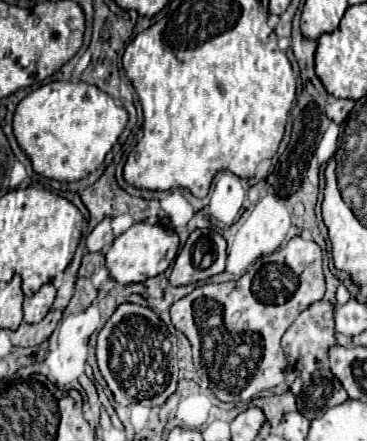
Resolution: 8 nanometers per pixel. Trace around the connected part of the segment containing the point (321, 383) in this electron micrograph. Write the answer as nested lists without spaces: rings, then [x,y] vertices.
[[[319,369],[303,385],[297,397],[297,409],[311,421],[321,417],[327,409],[341,405],[345,399],[347,391],[339,383],[339,379],[329,369]]]

